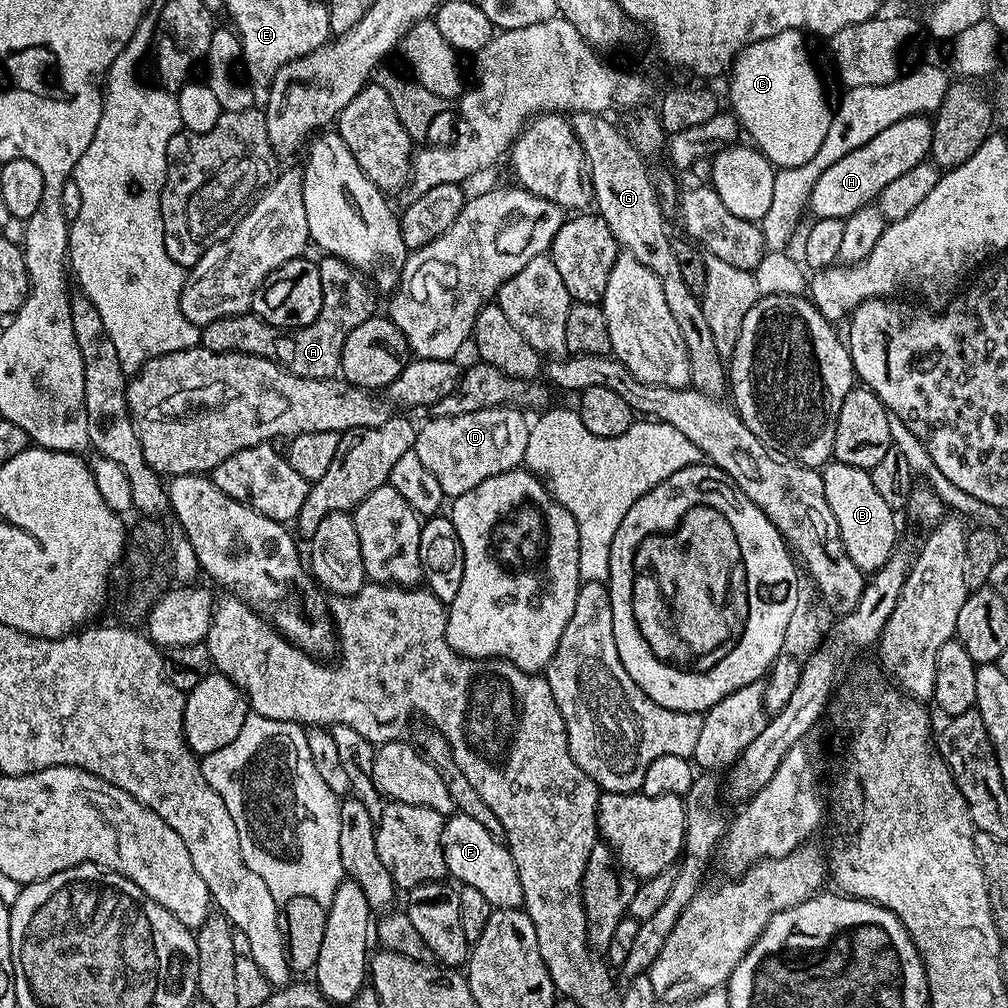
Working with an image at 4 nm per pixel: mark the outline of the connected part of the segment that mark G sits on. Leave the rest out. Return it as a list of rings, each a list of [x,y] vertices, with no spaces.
[[[578,112],[571,117],[574,134],[580,140],[588,159],[595,211],[606,222],[606,226],[610,226],[610,234],[614,234],[617,245],[623,251],[630,252],[634,258],[638,258],[638,262],[642,262],[642,266],[646,266],[646,270],[650,270],[650,274],[654,274],[654,278],[662,282],[662,295],[666,298],[666,307],[670,310],[670,314],[674,314],[674,322],[678,322],[682,342],[686,342],[692,375],[691,387],[697,388],[699,392],[707,396],[723,397],[723,392],[725,395],[730,388],[726,360],[725,357],[718,354],[718,349],[715,348],[714,334],[711,333],[710,325],[706,322],[706,314],[702,314],[700,296],[692,292],[690,286],[686,286],[686,281],[682,278],[672,245],[674,236],[673,233],[668,233],[668,220],[664,217],[662,208],[664,206],[657,185],[655,183],[652,185],[652,176],[648,173],[649,161],[633,146],[627,135],[621,129],[619,132],[608,119],[607,115],[599,112]]]

